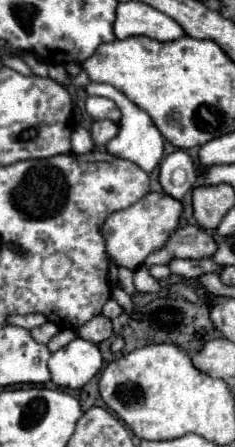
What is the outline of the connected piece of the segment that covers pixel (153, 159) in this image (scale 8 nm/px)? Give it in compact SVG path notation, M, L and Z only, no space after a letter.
M89 82L85 86L85 92L89 96L105 96L105 98L111 98L119 110L121 110L121 126L119 126L119 134L107 142L107 152L111 152L113 156L119 156L119 158L125 158L125 160L131 160L135 162L139 168L143 168L147 174L153 172L153 168L159 164L161 156L163 156L163 136L161 132L155 128L155 124L151 122L151 118L147 116L147 112L139 110L135 104L131 104L127 100L127 96L123 96L117 88L109 86L109 84L95 84L95 82Z

